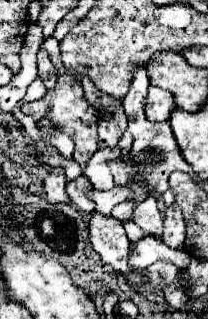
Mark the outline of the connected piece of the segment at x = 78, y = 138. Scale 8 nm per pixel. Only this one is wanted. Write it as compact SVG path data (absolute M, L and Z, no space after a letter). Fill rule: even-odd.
M63 74L58 77L56 87L50 89L40 101L34 101L34 103L26 103L22 105L22 113L30 115L36 125L42 121L42 119L48 119L54 127L58 127L60 131L68 133L76 145L74 149L74 159L80 163L80 167L86 167L86 163L90 161L90 157L96 153L96 145L98 145L98 133L96 133L96 127L98 127L98 113L88 105L84 96L84 91L81 85L81 81L76 79L72 75Z

